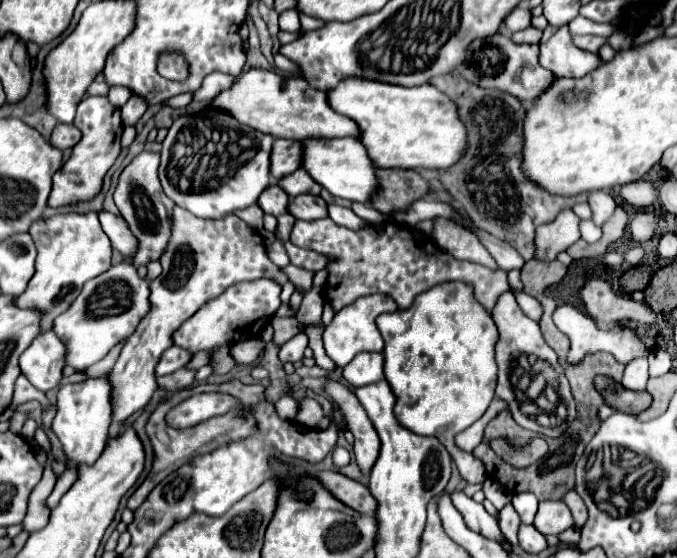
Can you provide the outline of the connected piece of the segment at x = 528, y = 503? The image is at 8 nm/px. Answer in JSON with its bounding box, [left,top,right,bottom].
[512,494,538,524]

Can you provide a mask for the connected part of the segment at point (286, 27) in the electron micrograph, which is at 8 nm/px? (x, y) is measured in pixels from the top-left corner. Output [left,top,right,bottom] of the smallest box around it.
[280,10,300,32]

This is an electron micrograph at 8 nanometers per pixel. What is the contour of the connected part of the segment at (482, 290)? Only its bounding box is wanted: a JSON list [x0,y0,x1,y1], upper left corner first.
[290,218,510,312]

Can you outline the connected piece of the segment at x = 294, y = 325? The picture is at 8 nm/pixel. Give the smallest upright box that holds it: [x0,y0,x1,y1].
[272,318,300,344]

